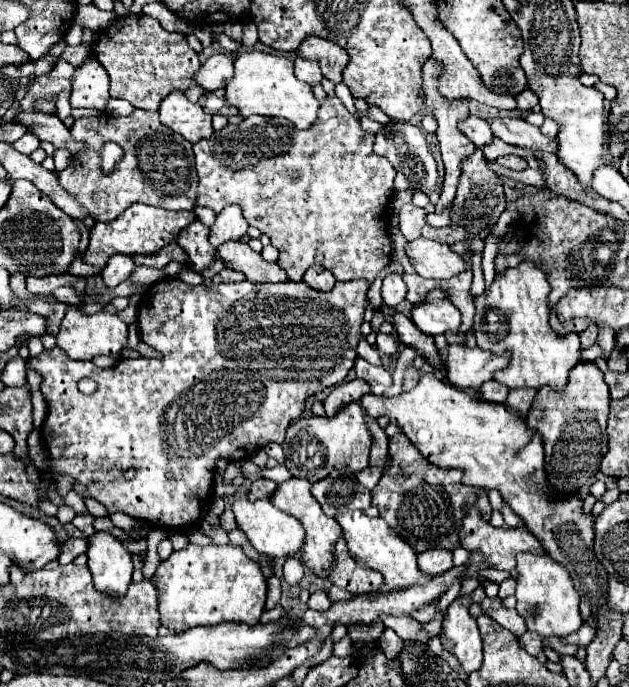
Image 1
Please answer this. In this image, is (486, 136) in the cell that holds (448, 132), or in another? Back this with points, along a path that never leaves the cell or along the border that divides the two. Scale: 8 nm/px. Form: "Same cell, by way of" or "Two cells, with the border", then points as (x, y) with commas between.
Two cells, with the border (469, 115), (468, 118), (459, 122), (459, 128), (477, 148)

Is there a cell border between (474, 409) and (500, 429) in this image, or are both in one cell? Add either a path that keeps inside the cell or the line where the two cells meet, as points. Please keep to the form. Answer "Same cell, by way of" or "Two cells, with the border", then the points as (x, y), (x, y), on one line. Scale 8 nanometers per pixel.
Same cell, by way of (489, 415)

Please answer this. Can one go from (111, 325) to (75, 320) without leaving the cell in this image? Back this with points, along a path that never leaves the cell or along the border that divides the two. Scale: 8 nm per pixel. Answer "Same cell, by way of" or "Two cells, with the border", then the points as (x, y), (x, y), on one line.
Same cell, by way of (93, 326)

